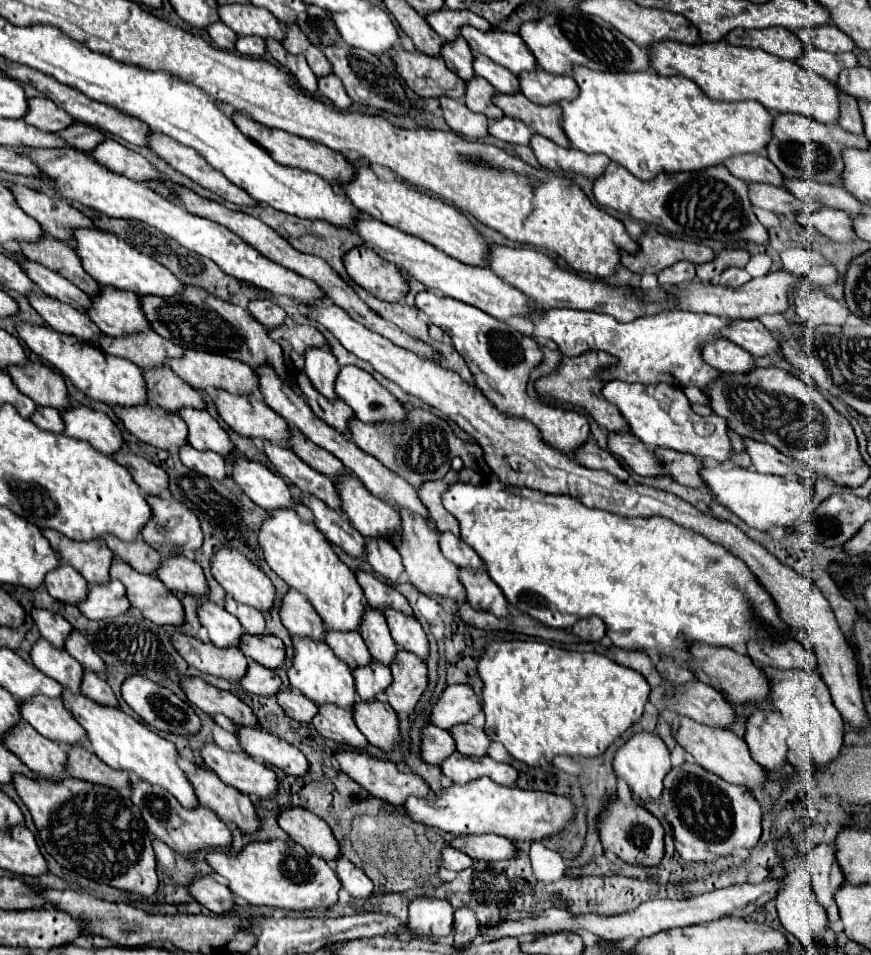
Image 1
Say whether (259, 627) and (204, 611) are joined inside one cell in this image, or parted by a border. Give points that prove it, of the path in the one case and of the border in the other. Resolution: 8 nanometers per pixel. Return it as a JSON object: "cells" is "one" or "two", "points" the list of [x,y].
{"cells":"two","points":[[223,602],[225,609],[229,613],[231,613],[231,615],[234,615],[239,620],[240,626],[244,627],[246,634]]}

